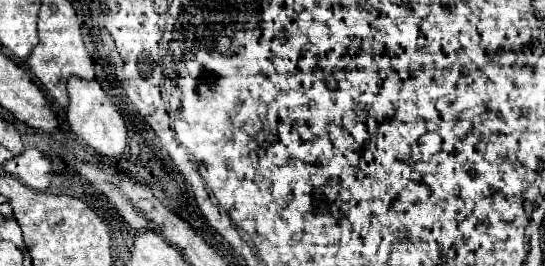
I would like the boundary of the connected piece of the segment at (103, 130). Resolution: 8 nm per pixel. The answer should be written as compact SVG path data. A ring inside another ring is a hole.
M69 78L67 92L69 92L67 120L69 124L73 124L73 132L79 138L83 138L99 154L109 156L109 158L119 158L127 146L127 126L121 114L115 110L115 106L107 98L107 94L101 90L101 86L95 80Z

